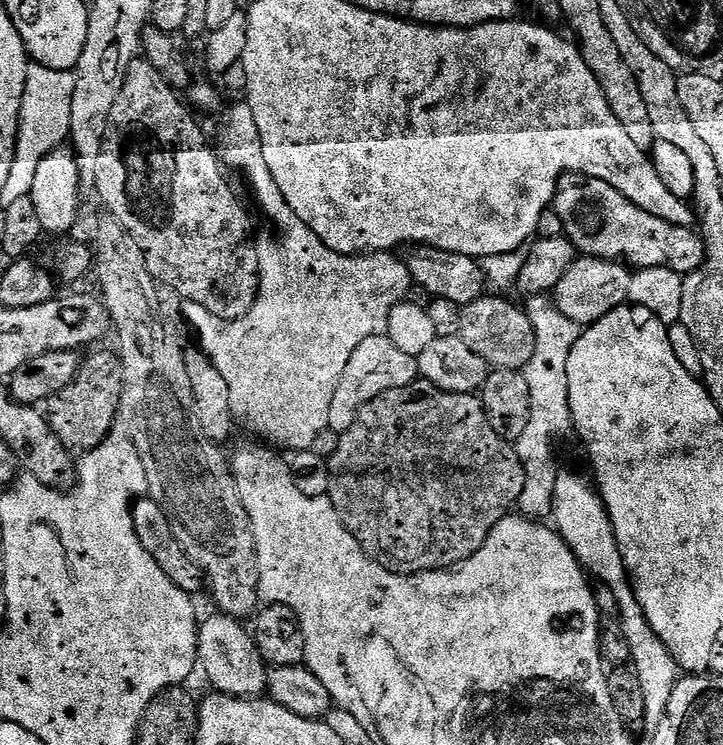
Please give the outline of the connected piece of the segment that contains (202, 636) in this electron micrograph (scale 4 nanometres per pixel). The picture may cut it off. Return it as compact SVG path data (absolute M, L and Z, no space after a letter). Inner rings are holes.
M214 612L214 615L205 619L203 617L197 625L197 665L217 693L229 696L258 696L267 687L268 672L255 637L249 631L247 633L241 624L243 623L239 619L221 612Z

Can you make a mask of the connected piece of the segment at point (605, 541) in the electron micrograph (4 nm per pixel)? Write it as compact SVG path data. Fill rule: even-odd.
M561 471L554 484L550 520L560 537L567 542L570 551L576 555L576 561L585 573L592 578L597 576L608 587L609 594L616 599L616 608L620 611L618 621L629 647L630 667L636 671L636 680L640 683L644 712L649 716L649 721L655 722L666 710L670 694L674 692L678 669L670 650L666 650L658 634L654 634L638 602L636 591L632 589L630 573L624 567L624 559L616 541L616 531L608 517L608 509L604 507L599 491L589 481L588 484L576 472Z

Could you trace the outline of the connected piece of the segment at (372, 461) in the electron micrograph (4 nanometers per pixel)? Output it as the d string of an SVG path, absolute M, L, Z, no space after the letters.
M423 378L378 394L362 406L356 428L344 436L344 444L340 444L336 460L332 460L332 496L336 496L340 512L344 511L344 520L360 540L365 540L363 543L368 552L381 560L392 560L392 569L405 574L443 570L448 568L448 561L468 556L468 552L484 540L488 524L492 524L504 508L517 505L522 493L523 464L517 449L508 440L503 442L500 452L502 456L510 454L510 466L494 466L500 454L480 458L474 452L476 438L464 444L460 438L452 438L452 442L460 446L460 454L458 460L452 458L454 466L446 466L450 464L450 458L446 458L444 452L446 430L442 430L442 426L446 426L446 408L428 406L438 402L446 404L446 394Z

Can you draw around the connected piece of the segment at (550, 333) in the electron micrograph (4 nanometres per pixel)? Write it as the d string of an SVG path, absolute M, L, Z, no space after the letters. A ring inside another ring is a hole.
M547 295L529 297L524 311L535 332L535 350L530 362L522 369L522 378L527 384L528 401L532 404L550 404L550 408L562 408L569 414L569 378L566 364L570 350L580 337L582 328L558 310L555 301Z

